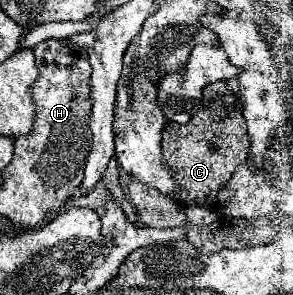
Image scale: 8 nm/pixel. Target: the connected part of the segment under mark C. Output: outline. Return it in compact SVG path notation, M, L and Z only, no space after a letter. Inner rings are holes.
M225 81L213 83L205 87L203 97L213 97L213 101L207 101L205 109L193 115L193 119L187 125L173 125L167 123L163 129L163 161L169 169L173 169L179 193L175 191L171 197L175 203L189 207L189 205L207 205L207 207L219 207L217 193L227 185L227 181L233 177L235 169L245 163L245 151L249 149L249 139L246 134L245 119L239 111L227 113L227 107L233 107L233 91ZM217 119L223 119L219 123Z

